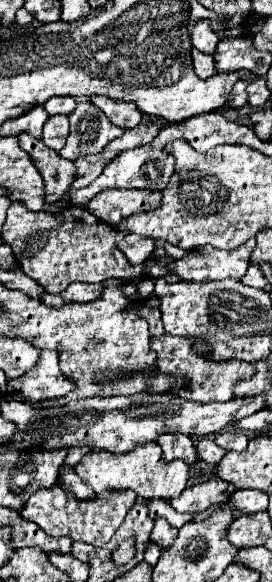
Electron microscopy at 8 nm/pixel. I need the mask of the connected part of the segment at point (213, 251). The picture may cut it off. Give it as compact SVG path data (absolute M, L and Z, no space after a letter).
M255 238L247 240L239 248L219 250L211 246L199 246L187 252L183 258L171 258L171 274L187 282L209 282L235 278L241 280L249 266L249 256L255 248Z

